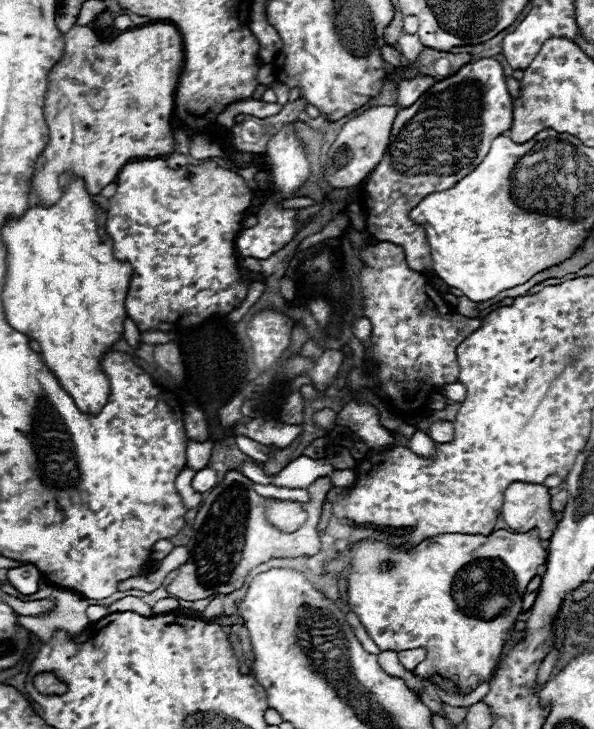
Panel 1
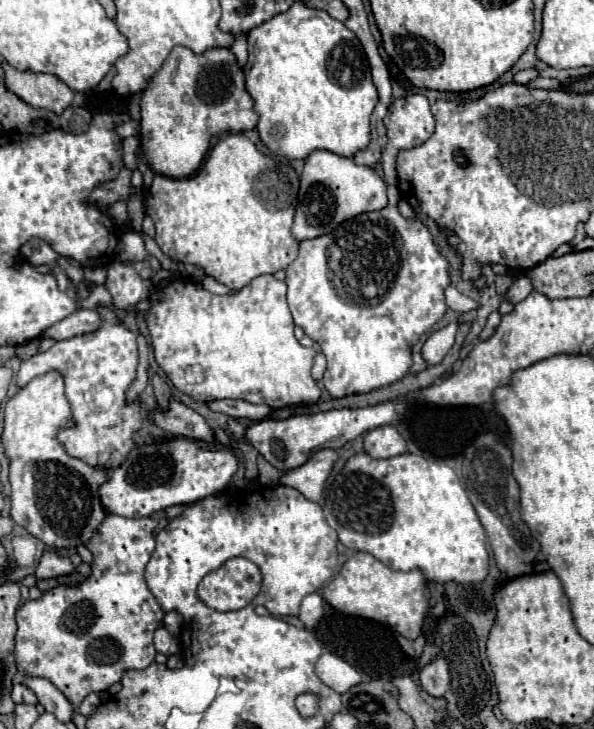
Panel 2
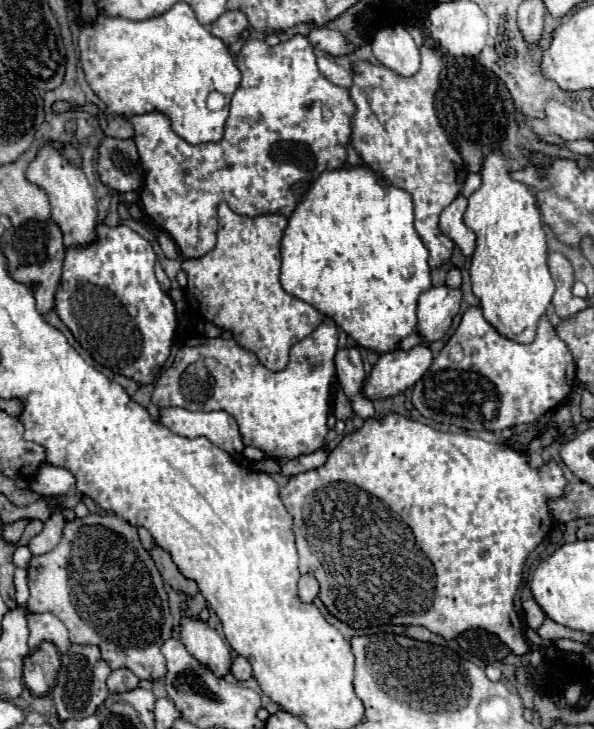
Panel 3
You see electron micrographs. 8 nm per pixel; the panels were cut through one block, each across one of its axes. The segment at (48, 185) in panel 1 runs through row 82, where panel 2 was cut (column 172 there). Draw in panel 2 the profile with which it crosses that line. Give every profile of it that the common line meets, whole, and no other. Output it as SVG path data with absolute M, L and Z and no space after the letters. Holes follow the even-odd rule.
M176 46L164 60L160 72L154 74L140 102L140 148L148 166L156 174L170 178L192 176L200 168L206 152L209 152L210 140L214 136L222 132L244 132L256 126L258 116L252 110L252 106L254 100L250 98L244 86L244 70L240 68L236 56L228 48L210 48L202 54L194 54L190 48Z

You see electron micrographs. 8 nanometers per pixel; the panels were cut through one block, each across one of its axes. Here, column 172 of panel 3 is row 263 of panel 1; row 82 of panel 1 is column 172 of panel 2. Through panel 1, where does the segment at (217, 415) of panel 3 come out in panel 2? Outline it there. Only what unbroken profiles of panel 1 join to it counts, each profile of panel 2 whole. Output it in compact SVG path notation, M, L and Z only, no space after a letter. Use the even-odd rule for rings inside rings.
M172 434L138 442L126 460L110 470L110 480L100 486L100 498L110 514L142 518L168 506L192 504L224 490L238 470L238 456L232 450L200 448L198 442Z

